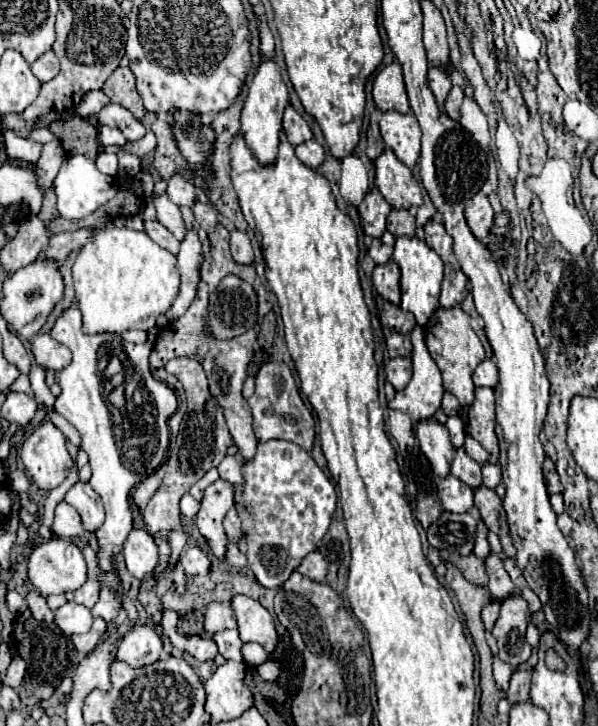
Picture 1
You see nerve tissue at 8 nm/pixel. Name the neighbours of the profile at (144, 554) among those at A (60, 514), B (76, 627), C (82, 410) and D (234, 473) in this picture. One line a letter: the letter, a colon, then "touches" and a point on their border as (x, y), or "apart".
A: apart
B: apart
C: touches (125, 539)
D: apart

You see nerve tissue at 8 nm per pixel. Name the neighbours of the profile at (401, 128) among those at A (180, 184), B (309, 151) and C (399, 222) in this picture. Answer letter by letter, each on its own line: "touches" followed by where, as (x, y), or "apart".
A: apart
B: apart
C: apart

